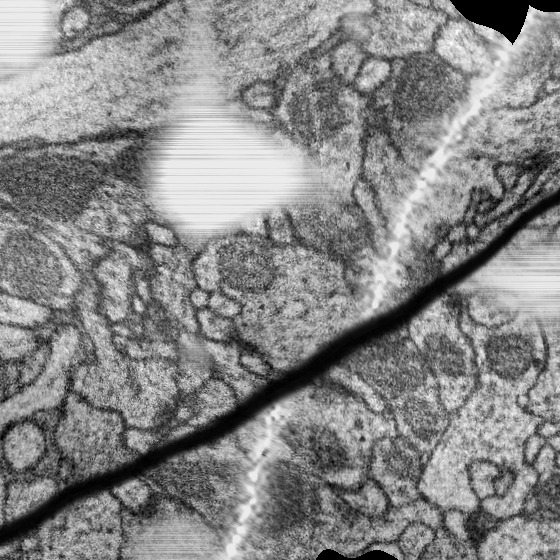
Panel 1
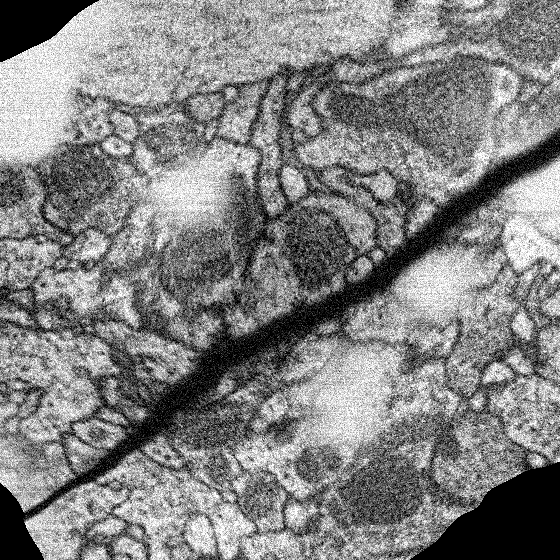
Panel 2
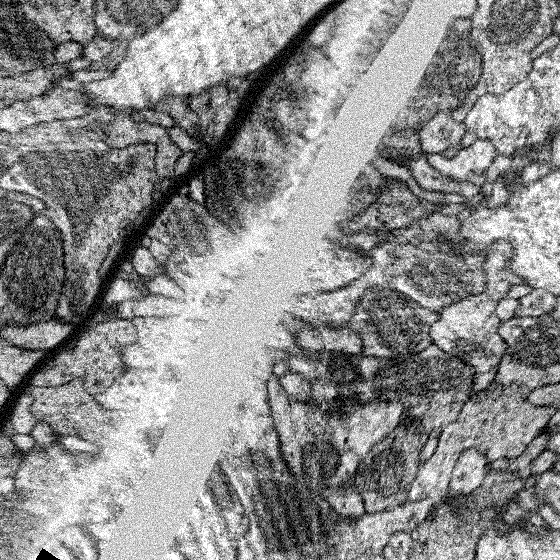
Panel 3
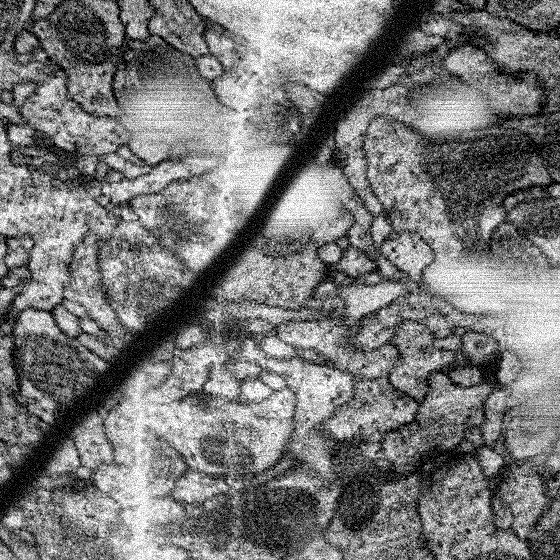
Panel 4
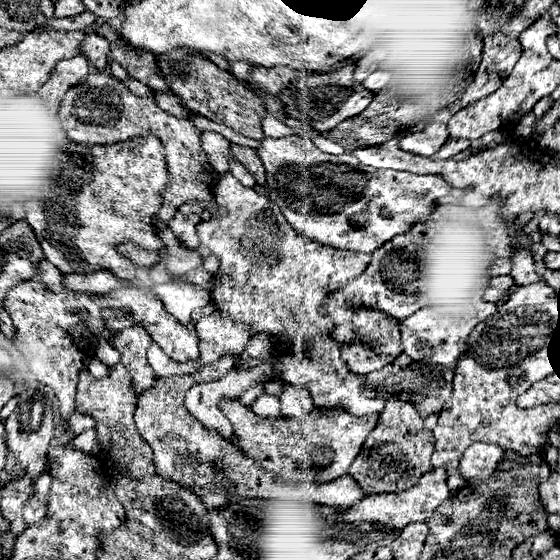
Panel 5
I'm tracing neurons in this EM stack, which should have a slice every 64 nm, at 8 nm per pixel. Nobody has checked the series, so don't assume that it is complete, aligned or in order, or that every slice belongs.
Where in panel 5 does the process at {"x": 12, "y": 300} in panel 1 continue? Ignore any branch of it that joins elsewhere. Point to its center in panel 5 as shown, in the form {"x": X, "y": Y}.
{"x": 87, "y": 285}

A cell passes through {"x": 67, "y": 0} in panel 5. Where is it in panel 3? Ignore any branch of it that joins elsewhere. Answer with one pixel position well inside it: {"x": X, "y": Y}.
{"x": 67, "y": 52}

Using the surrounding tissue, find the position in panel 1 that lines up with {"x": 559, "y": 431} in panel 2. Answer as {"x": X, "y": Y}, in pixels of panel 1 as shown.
{"x": 70, "y": 555}

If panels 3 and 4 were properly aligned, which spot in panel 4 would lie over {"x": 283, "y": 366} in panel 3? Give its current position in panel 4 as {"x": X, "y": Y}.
{"x": 269, "y": 380}

